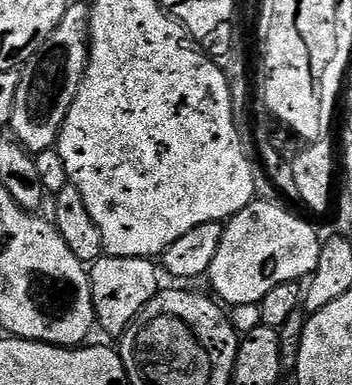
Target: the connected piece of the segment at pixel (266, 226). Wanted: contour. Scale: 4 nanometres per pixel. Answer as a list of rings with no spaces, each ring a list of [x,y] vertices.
[[[256,199],[226,222],[209,274],[214,296],[227,307],[258,306],[273,287],[310,278],[317,267],[320,244],[321,236],[309,222],[271,201]]]

